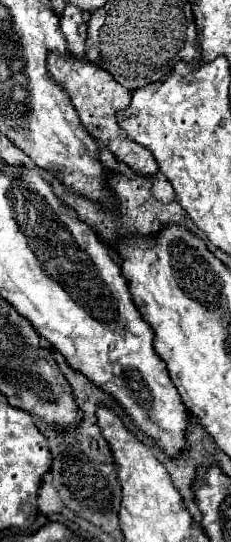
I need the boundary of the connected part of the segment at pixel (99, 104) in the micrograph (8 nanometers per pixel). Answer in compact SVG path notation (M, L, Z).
M56 55L48 57L48 71L52 73L54 81L60 83L60 87L64 87L64 91L70 95L70 101L72 101L82 125L88 129L88 133L96 141L100 141L118 161L122 161L132 171L136 171L140 175L148 175L148 177L154 177L158 173L158 165L156 165L154 157L148 151L144 151L142 145L136 145L134 141L130 141L128 135L116 123L116 113L128 109L128 105L130 105L132 93L124 85L116 83L110 73L92 65L88 59L76 59L72 55L68 55L64 61L60 61Z

